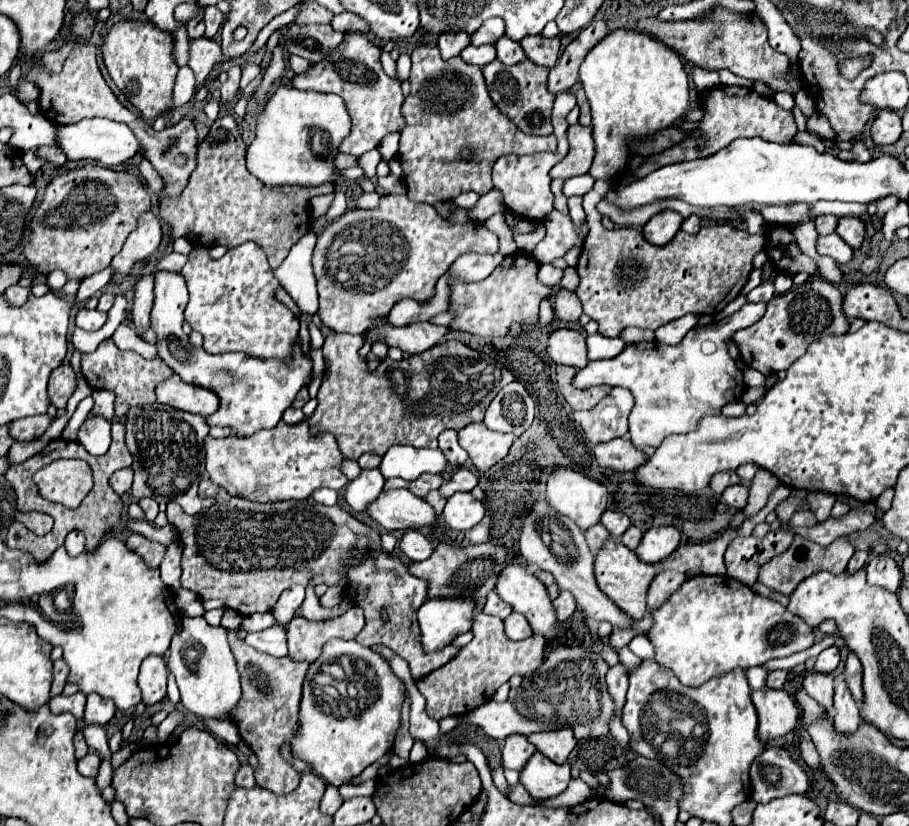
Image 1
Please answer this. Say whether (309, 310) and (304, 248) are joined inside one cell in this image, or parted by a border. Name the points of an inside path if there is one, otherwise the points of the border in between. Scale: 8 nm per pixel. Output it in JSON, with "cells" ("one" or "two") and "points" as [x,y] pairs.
{"cells":"one","points":[[304,279]]}

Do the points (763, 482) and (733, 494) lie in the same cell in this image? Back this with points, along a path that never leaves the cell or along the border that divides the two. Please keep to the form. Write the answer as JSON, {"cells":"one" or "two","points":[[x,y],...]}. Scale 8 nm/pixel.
{"cells":"two","points":[[743,511],[745,509],[745,506],[747,505],[749,497],[748,484]]}

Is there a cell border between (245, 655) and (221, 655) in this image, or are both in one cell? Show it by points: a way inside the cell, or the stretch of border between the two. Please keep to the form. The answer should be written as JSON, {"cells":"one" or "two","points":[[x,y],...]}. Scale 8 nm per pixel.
{"cells":"two","points":[[220,625],[227,629],[228,641],[235,655],[236,665],[240,674],[242,692],[239,703],[235,706],[234,711],[230,713],[230,719]]}

